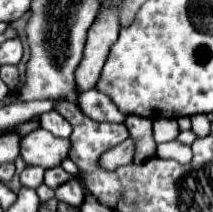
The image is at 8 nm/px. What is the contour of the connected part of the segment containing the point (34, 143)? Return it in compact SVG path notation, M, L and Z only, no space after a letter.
M34 130L20 140L20 158L26 166L42 166L54 168L68 156L70 142L66 138L58 138L48 130Z

